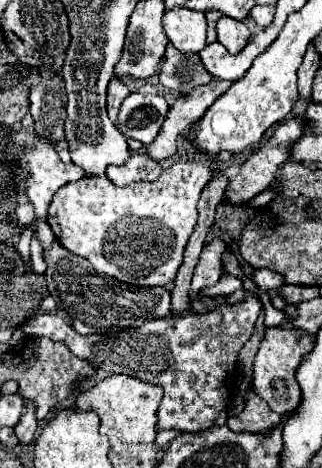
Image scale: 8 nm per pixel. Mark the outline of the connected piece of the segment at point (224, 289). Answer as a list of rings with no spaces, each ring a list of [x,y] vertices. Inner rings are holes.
[[[224,273],[216,285],[202,289],[198,295],[200,295],[200,297],[206,297],[206,295],[210,295],[210,297],[216,297],[216,295],[230,295],[230,293],[234,293],[236,289],[242,289],[242,285],[244,285],[242,279]]]

